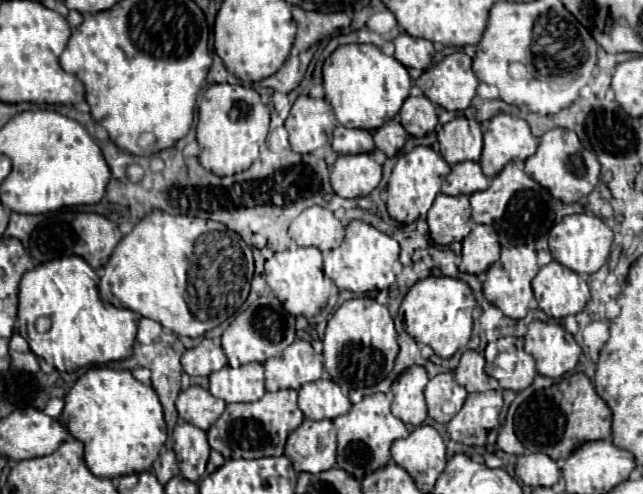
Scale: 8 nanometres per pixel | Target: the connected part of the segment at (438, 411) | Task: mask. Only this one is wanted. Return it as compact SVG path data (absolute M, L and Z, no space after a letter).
M453 372L437 374L425 386L429 416L439 424L447 424L461 410L465 398L467 398L467 390L455 382Z

